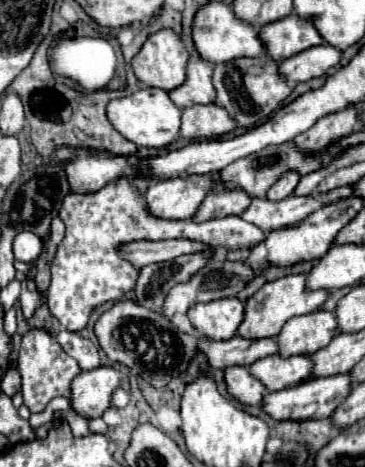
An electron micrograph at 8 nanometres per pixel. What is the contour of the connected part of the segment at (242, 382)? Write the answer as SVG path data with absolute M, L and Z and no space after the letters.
M240 366L226 368L224 370L224 380L226 380L228 394L232 398L236 398L244 406L256 406L256 404L260 404L262 396L266 394L264 384L258 382L256 378L252 378L250 372L248 372L248 368L240 368Z

